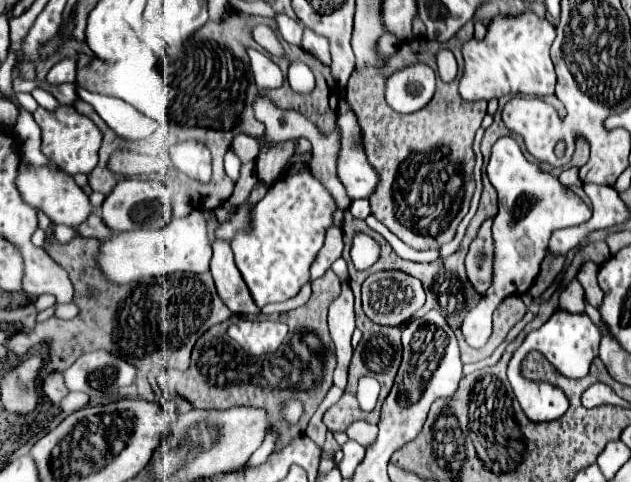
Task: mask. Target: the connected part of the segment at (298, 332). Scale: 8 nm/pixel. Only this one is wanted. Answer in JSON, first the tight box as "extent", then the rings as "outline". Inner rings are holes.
{"extent":[172,269,340,451],"outline":[[[328,269],[320,279],[312,281],[312,297],[302,307],[286,313],[286,323],[290,327],[284,343],[272,355],[252,357],[246,355],[228,339],[226,329],[230,321],[210,327],[196,343],[192,351],[192,365],[184,373],[176,373],[172,381],[172,395],[180,395],[190,401],[196,409],[226,409],[226,407],[260,407],[266,411],[269,421],[268,431],[277,430],[282,438],[275,451],[281,450],[293,439],[304,433],[308,419],[332,387],[332,371],[336,367],[334,345],[326,325],[328,305],[340,295],[340,279]],[[286,399],[300,399],[304,403],[304,415],[298,425],[285,423],[280,413],[280,405]]]}

